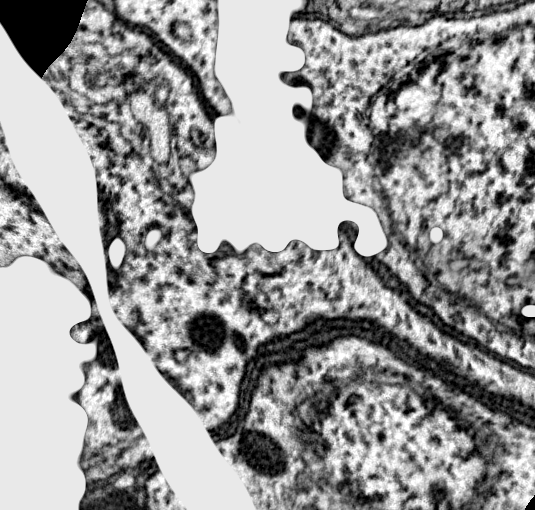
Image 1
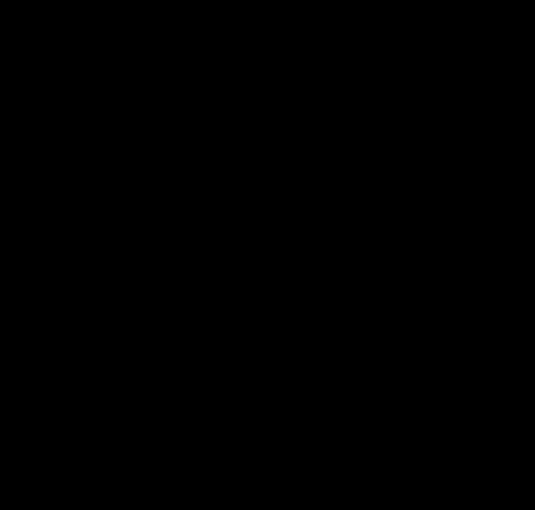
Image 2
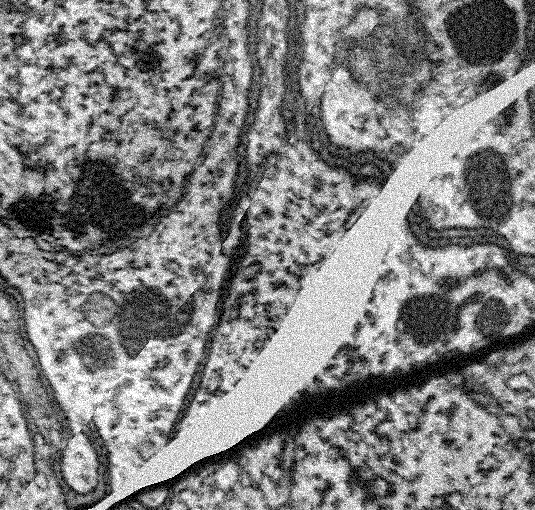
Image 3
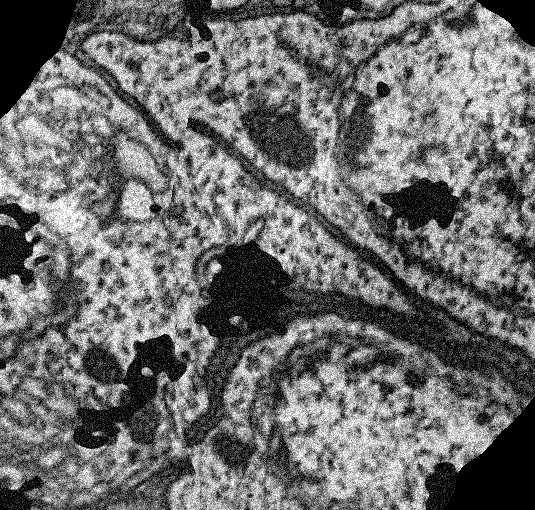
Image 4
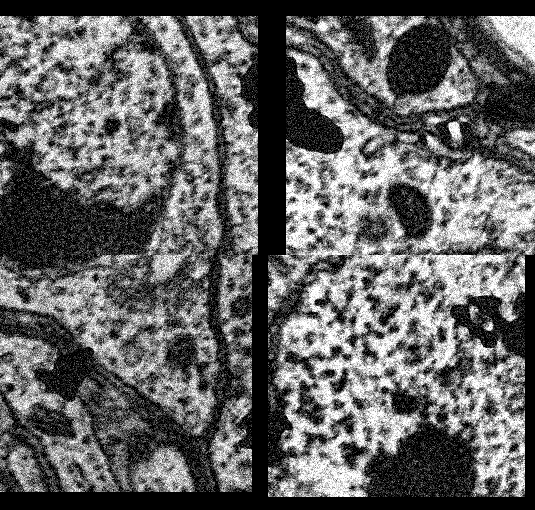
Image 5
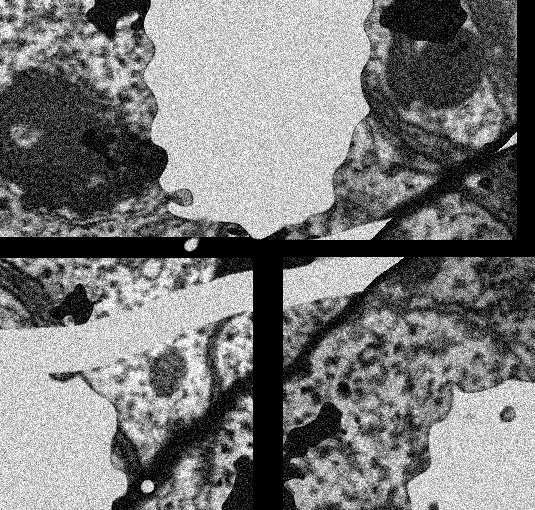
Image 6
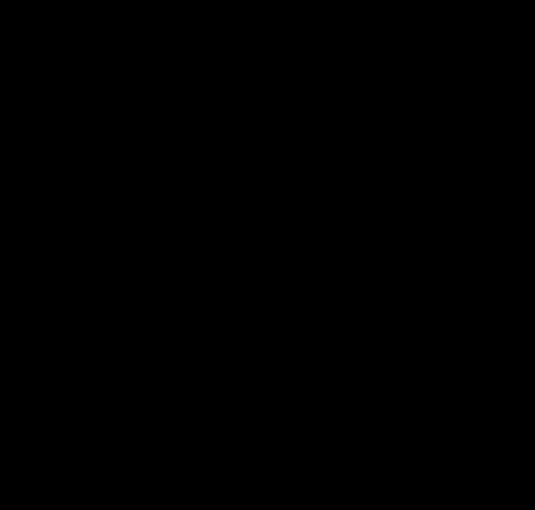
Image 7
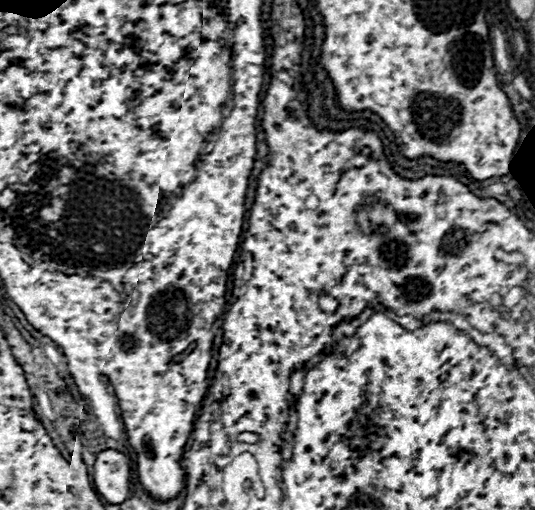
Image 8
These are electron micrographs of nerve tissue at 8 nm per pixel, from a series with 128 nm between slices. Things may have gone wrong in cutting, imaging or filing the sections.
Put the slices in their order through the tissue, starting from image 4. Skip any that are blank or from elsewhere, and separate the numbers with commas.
4, 1, 3, 8, 6, 5

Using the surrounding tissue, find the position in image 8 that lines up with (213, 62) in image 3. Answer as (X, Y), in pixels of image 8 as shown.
(213, 48)

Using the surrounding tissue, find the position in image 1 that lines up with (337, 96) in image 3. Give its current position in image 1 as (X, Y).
(377, 377)

